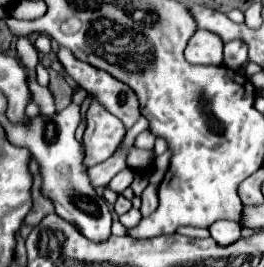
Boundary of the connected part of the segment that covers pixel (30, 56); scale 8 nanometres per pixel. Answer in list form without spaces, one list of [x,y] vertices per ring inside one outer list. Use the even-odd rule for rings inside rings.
[[[19,36],[19,40],[17,40],[17,55],[25,68],[35,72],[35,67],[39,61],[38,51],[33,48],[33,44],[25,36]]]

